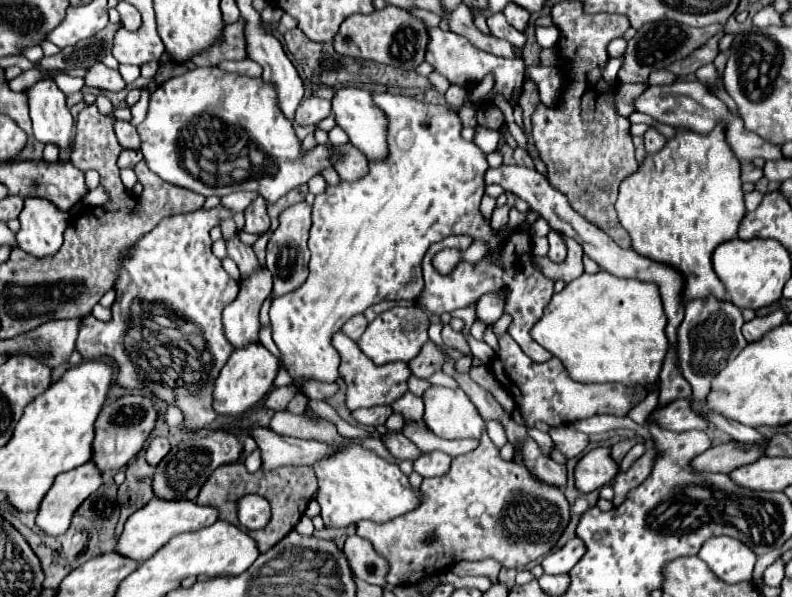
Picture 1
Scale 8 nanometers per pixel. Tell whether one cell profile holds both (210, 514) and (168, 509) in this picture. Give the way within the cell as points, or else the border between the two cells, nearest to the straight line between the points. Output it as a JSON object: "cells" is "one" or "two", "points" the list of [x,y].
{"cells":"one","points":[[189,509]]}

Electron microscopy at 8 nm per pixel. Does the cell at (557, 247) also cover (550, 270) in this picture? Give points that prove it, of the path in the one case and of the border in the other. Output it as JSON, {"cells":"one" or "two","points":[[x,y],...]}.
{"cells":"two","points":[[548,257],[548,259],[550,261],[553,261],[554,263],[561,263],[563,262],[563,260],[565,260],[568,254],[568,250],[563,235]]}

